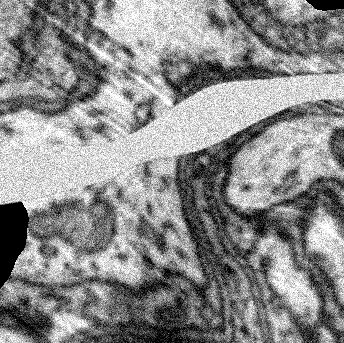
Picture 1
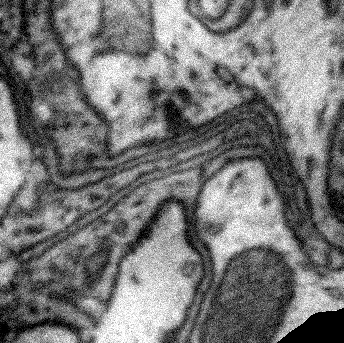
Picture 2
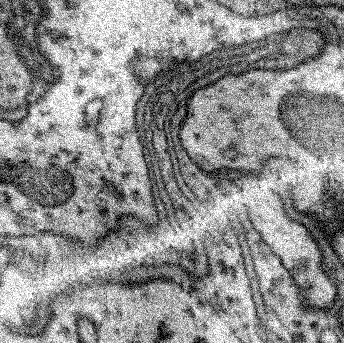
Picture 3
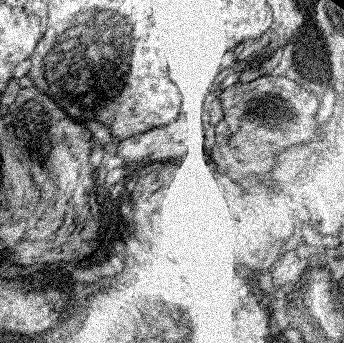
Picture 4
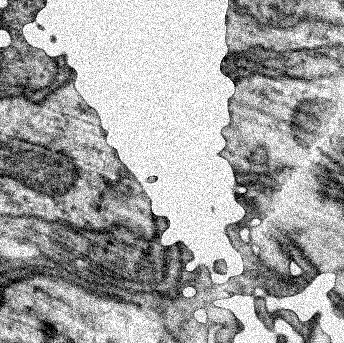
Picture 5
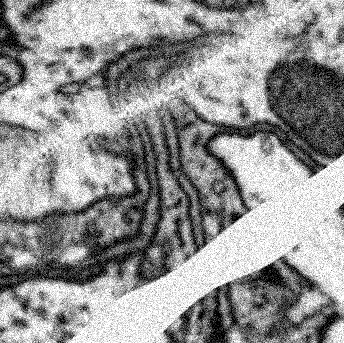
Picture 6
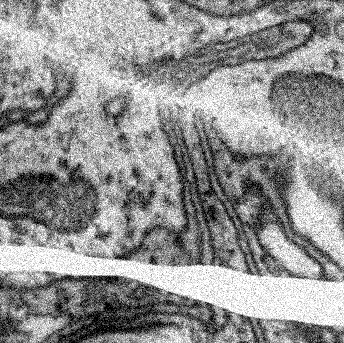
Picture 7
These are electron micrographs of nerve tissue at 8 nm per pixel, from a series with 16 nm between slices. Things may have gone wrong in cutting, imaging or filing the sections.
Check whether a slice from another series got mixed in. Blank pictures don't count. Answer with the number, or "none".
4

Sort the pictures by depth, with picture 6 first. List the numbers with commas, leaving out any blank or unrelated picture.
6, 2, 5, 7, 1, 3

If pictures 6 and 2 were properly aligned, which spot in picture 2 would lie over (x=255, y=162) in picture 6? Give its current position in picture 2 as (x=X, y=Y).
(x=166, y=256)

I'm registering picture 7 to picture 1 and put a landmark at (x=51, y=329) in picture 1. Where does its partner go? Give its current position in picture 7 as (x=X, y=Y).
(x=24, y=337)

